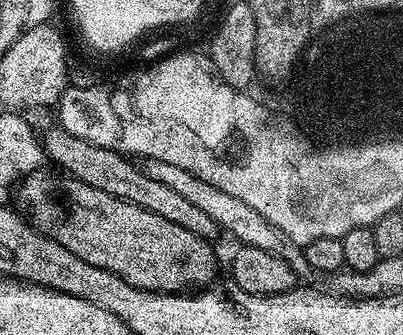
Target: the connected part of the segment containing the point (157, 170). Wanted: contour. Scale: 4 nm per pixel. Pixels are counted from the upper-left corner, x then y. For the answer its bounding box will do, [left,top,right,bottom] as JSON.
[138,158,313,280]

